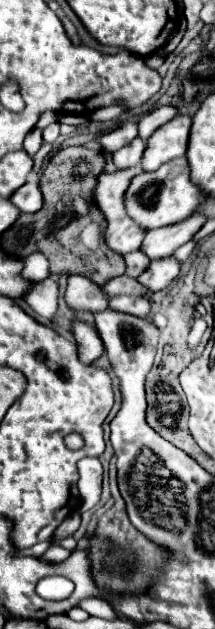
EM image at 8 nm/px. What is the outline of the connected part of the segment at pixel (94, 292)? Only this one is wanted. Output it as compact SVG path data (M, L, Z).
M72 274L68 278L68 290L66 290L66 302L76 310L104 310L108 308L110 296L104 296L104 290L94 284L88 276Z

